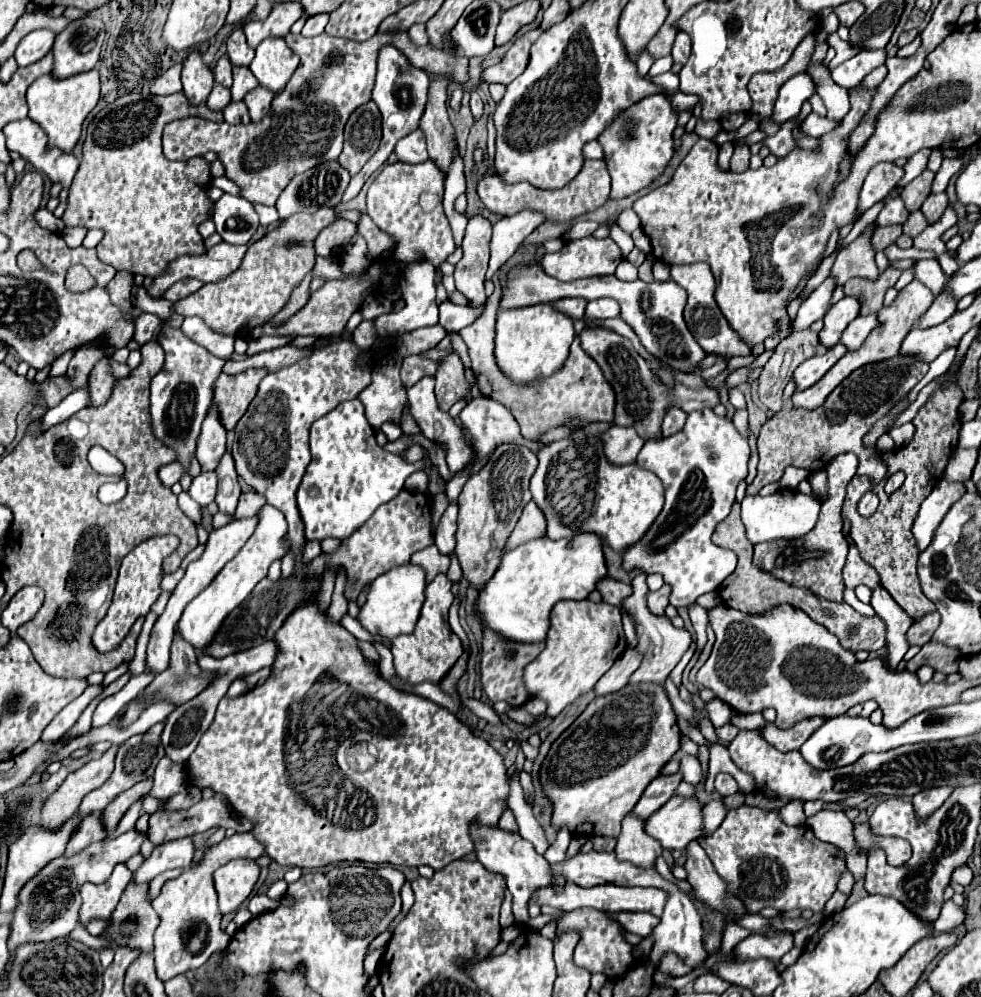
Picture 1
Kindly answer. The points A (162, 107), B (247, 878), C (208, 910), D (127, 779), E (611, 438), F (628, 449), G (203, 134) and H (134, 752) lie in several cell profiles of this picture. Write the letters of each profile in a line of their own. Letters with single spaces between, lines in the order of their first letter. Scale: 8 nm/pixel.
A
B
C
D H
E F
G

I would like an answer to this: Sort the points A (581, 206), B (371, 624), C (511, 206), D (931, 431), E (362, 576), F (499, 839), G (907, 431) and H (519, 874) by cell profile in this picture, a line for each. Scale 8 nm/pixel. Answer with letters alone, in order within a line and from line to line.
A C
B
D
E
F H
G

